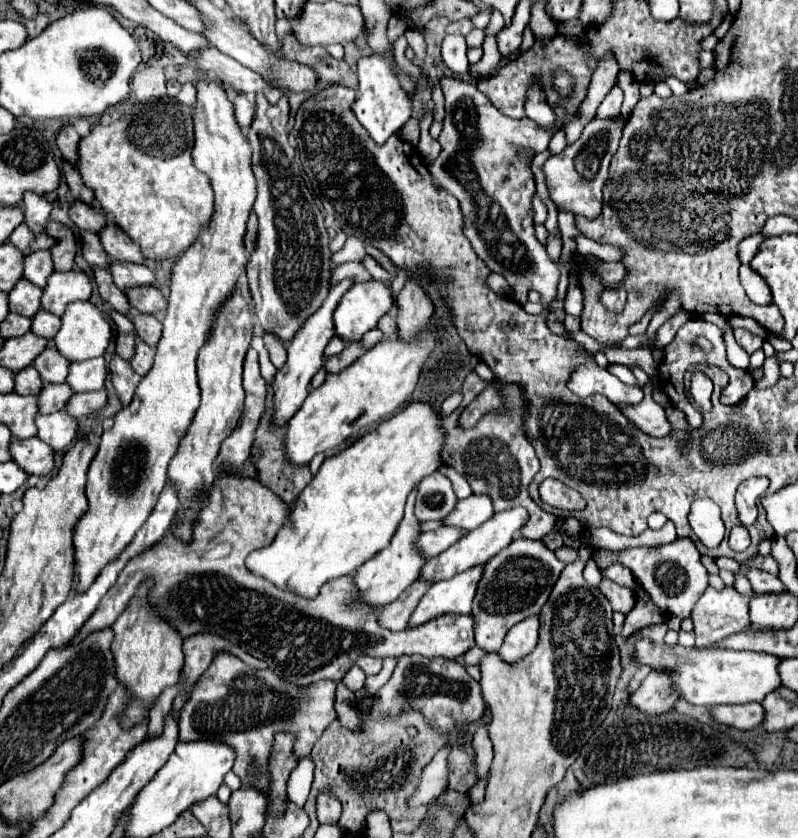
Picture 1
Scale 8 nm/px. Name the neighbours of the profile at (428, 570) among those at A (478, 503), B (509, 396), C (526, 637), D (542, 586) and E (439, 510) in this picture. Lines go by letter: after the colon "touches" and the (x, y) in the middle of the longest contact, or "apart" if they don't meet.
A: touches (483, 522)
B: touches (516, 506)
C: apart
D: touches (503, 549)
E: apart

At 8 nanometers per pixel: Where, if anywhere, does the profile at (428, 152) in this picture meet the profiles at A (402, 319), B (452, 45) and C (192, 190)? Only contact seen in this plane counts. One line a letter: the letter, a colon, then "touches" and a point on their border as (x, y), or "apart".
A: apart
B: apart
C: apart

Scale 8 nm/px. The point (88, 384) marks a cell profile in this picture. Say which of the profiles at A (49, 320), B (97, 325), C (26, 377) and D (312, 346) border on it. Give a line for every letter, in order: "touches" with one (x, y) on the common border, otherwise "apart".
A: apart
B: touches (85, 359)
C: apart
D: apart

